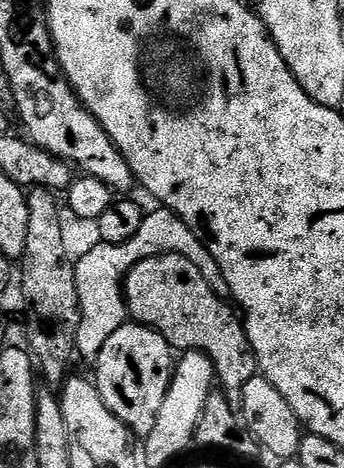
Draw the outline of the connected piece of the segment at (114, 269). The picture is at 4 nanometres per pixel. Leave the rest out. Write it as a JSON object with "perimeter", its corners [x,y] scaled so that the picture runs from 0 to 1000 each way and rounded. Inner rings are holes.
{"perimeter":[[[474,440],[456,442],[456,453],[433,451],[419,464],[413,483],[401,483],[401,500],[378,509],[378,517],[352,521],[288,521],[235,556],[218,558],[224,645],[233,662],[233,692],[221,709],[221,746],[230,767],[276,771],[282,756],[308,739],[320,714],[343,705],[366,688],[366,652],[360,647],[360,592],[401,560],[439,547],[468,547],[474,538],[520,538],[529,547],[567,553],[587,594],[628,622],[631,632],[663,632],[657,598],[645,594],[645,577],[634,577],[634,560],[599,534],[599,526],[517,466]]]}

